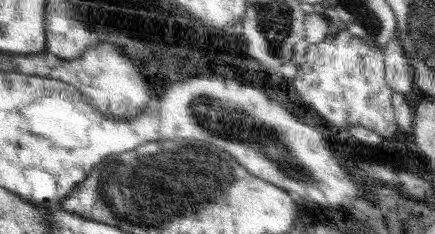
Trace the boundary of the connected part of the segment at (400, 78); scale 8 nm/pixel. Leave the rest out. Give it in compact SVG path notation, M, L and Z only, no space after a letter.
M397 37L390 39L383 50L385 63L384 81L394 93L407 94L414 91L416 85L415 70L408 63L408 58L404 55L402 45Z

